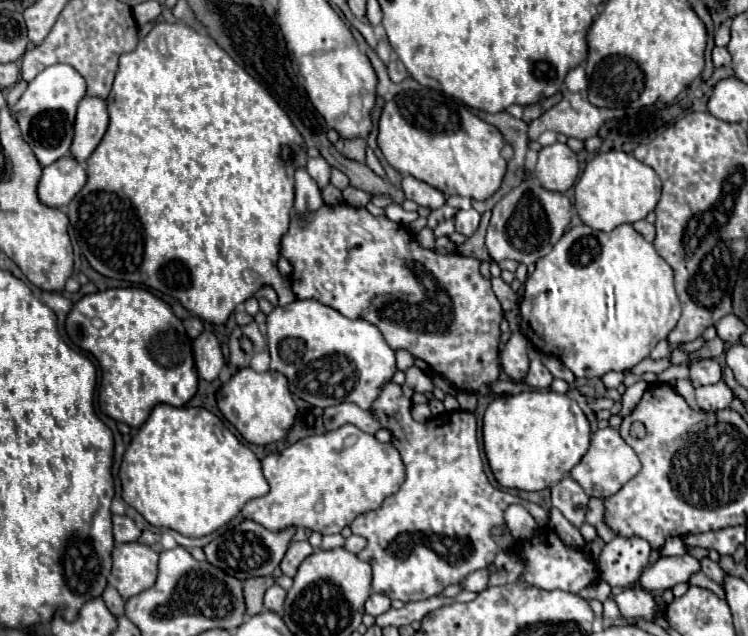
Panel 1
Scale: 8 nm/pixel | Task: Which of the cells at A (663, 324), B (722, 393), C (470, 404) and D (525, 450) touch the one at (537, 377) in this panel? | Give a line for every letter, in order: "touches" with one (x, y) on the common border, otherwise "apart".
A: touches (535, 347)
B: apart
C: apart
D: touches (540, 388)

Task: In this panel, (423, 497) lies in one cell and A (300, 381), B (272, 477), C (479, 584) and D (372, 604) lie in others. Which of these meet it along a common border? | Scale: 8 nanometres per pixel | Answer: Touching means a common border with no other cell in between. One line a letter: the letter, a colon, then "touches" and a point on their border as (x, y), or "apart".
A: touches (358, 405)
B: touches (391, 493)
C: touches (474, 571)
D: touches (384, 594)

